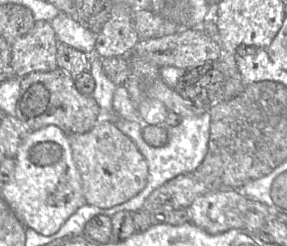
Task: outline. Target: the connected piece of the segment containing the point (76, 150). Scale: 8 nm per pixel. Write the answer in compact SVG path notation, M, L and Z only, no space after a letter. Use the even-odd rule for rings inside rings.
M99 121L86 133L68 136L72 158L81 175L86 204L102 209L123 204L138 195L148 180L148 164L136 144L114 123Z

